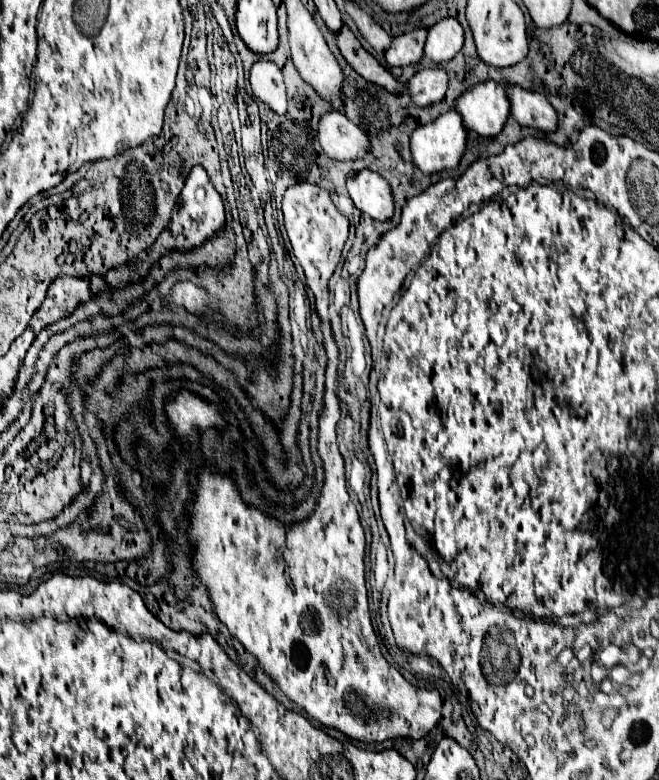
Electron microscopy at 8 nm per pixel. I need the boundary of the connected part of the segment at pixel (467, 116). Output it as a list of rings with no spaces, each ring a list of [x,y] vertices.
[[[495,81],[477,83],[473,89],[461,93],[453,109],[461,115],[465,129],[477,131],[483,137],[497,135],[509,117],[505,89]]]

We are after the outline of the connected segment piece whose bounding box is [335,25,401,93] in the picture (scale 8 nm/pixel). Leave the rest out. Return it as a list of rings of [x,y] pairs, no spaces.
[[[343,25],[343,29],[335,35],[337,39],[337,47],[341,51],[341,55],[345,57],[345,61],[367,81],[381,85],[385,89],[389,89],[391,93],[399,93],[399,81],[395,81],[395,77],[369,53],[363,49],[363,45],[357,41],[357,37],[351,33],[351,29],[347,25]]]

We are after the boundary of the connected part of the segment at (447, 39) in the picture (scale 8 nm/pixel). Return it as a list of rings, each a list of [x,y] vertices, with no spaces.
[[[447,17],[429,29],[425,57],[437,65],[447,63],[459,53],[461,47],[463,47],[463,29],[457,23],[457,19]]]

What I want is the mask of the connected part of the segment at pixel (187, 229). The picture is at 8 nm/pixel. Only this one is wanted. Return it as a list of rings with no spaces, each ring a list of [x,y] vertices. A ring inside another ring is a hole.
[[[197,165],[191,169],[191,173],[185,179],[185,187],[171,213],[171,223],[161,231],[157,241],[145,251],[145,261],[153,265],[167,249],[193,249],[201,245],[207,237],[211,237],[215,231],[219,231],[223,223],[225,223],[225,211],[223,211],[221,195],[211,185],[207,171],[201,165]]]

